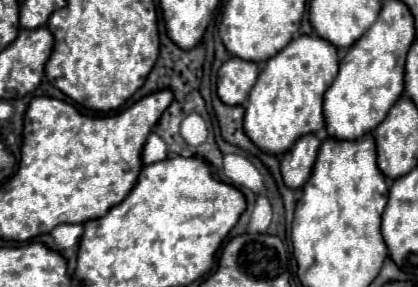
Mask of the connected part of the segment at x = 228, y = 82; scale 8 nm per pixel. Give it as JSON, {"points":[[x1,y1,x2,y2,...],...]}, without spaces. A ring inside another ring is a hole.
{"points":[[229,58,217,72,217,96,223,104,243,104,257,76,259,68,255,62]]}

